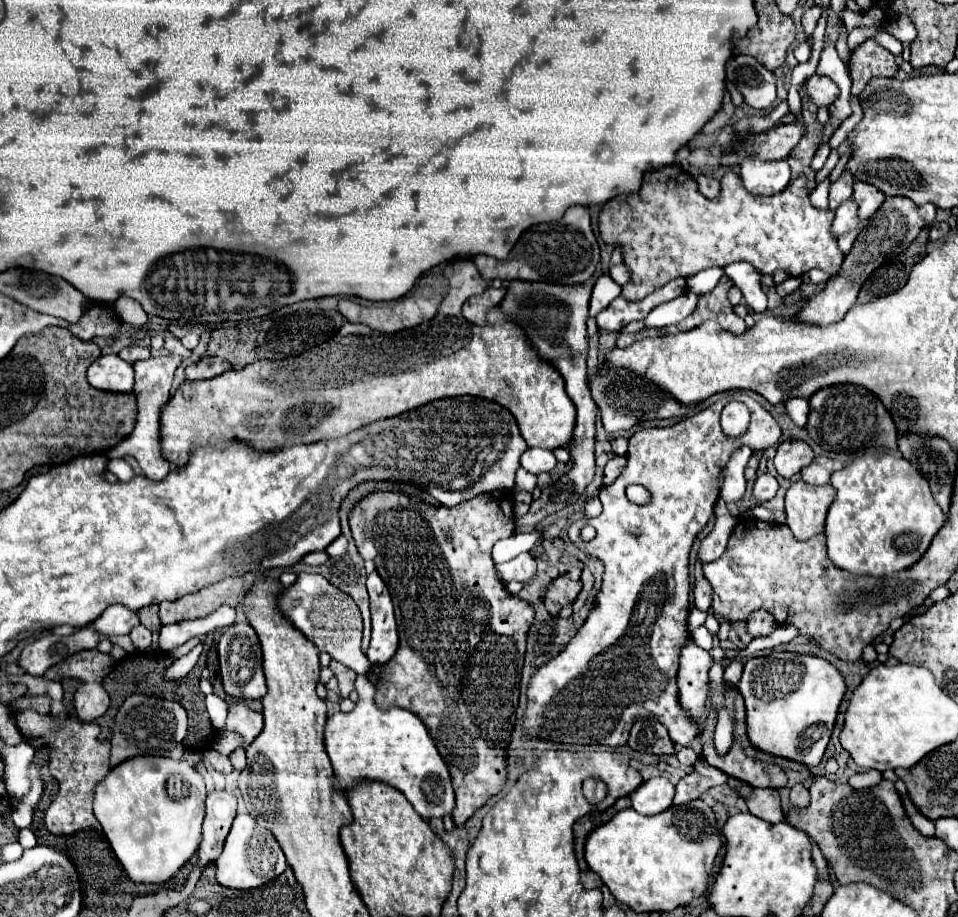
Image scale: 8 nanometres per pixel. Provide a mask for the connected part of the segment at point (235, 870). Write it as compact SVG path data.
M239 813L225 839L223 853L215 861L215 867L219 885L229 889L255 889L279 877L287 869L287 861L271 831L257 825L257 821L249 813Z

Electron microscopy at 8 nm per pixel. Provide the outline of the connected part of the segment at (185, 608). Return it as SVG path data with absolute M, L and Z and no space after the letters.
M241 577L223 579L193 595L185 595L177 601L163 601L161 603L161 619L163 625L171 625L183 619L203 619L211 615L219 605L237 607L243 593Z

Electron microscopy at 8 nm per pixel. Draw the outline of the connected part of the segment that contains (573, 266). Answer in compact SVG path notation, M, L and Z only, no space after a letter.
M575 205L571 207L561 221L555 223L539 223L529 227L519 241L515 243L511 255L505 261L499 261L489 255L477 255L473 257L473 263L477 265L483 279L493 281L549 281L557 285L579 285L591 279L595 273L595 267L599 263L599 245L591 229L591 217L589 207Z

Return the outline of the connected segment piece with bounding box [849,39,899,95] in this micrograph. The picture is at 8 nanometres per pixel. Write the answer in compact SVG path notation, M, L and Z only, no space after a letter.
M875 39L861 43L849 57L849 75L853 81L851 95L859 95L871 77L895 77L897 71L895 55L883 49Z

